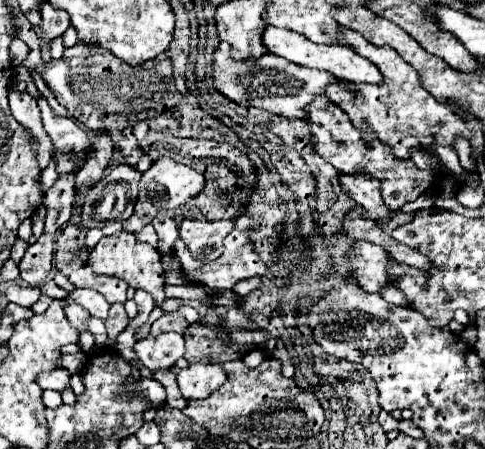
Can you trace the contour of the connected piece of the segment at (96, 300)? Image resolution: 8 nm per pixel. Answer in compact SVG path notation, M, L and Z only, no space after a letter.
M77 288L75 292L71 292L71 298L69 300L81 304L85 310L89 310L91 316L97 316L101 320L107 320L109 304L107 304L107 300L99 292L85 290L85 288Z

